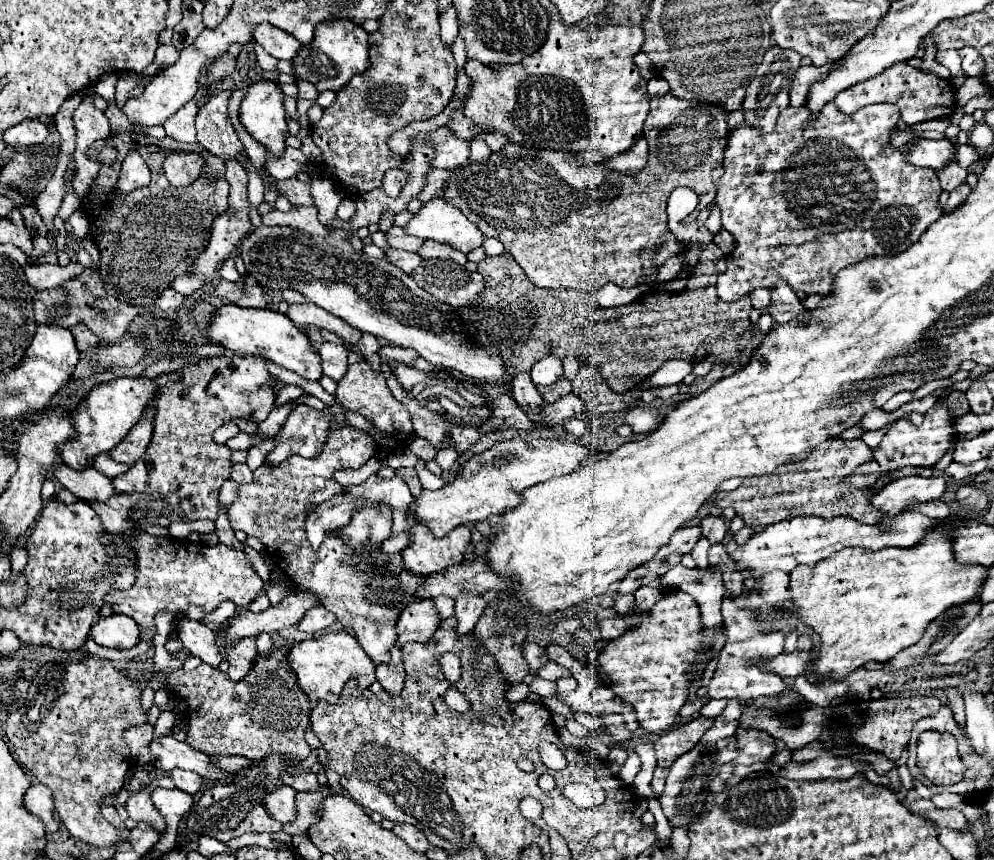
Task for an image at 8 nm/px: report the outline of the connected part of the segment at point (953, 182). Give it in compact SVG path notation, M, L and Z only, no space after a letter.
M950 159L950 161L946 163L946 167L944 167L944 171L938 173L938 179L940 179L942 189L950 193L950 191L954 191L958 185L962 185L962 183L966 181L966 175L968 175L968 171L962 169L962 167L956 163L956 159Z

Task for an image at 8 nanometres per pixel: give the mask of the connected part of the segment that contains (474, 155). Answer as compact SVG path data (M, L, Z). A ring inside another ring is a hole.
M476 139L471 141L470 145L470 160L482 161L486 157L490 157L491 151L483 139Z

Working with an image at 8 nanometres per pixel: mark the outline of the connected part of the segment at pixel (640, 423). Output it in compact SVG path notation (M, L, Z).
M634 407L626 411L624 421L632 427L634 435L648 435L658 425L658 411L654 407Z

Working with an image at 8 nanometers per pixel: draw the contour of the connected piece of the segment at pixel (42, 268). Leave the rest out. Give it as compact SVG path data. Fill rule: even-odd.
M70 263L66 267L62 265L24 265L22 269L24 269L28 285L32 285L36 291L58 287L84 271L84 267L78 263Z

